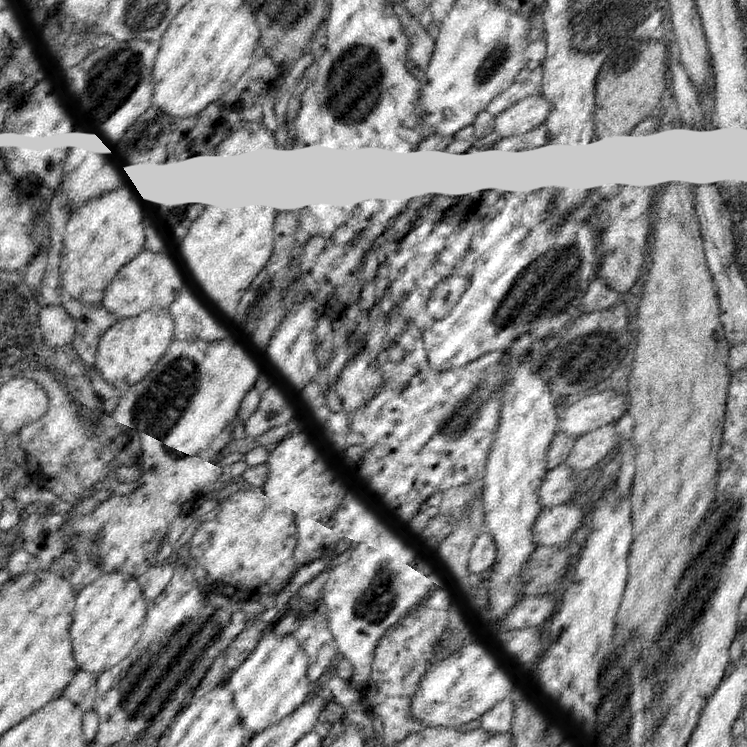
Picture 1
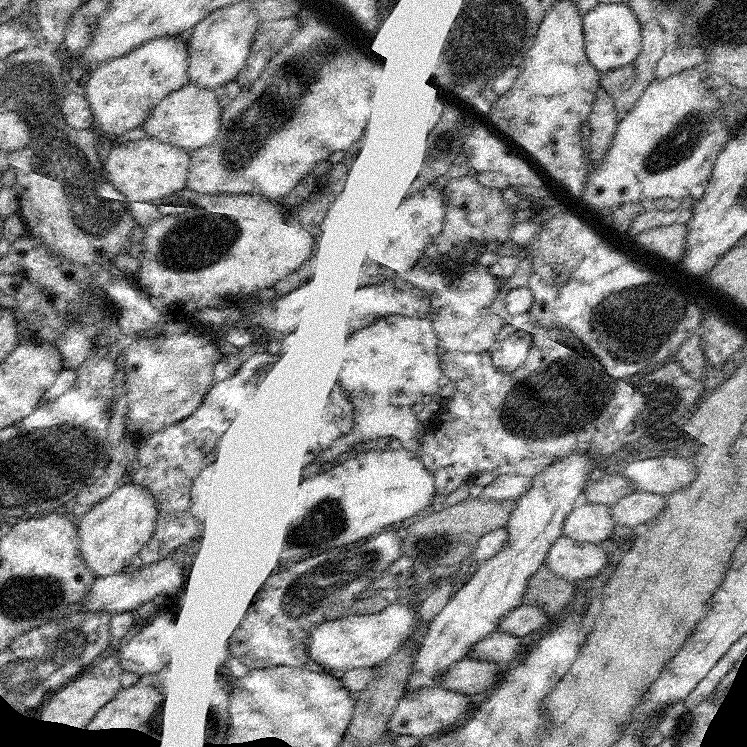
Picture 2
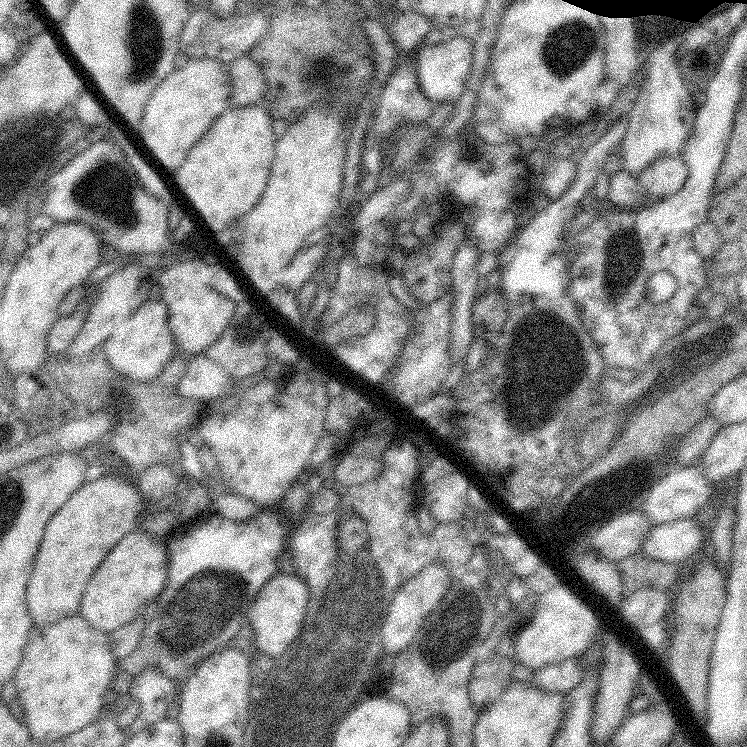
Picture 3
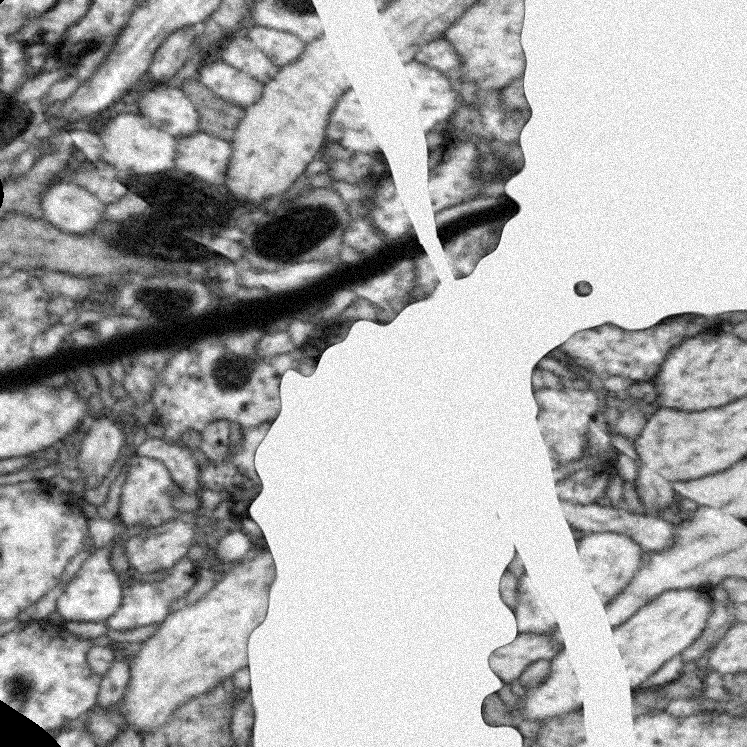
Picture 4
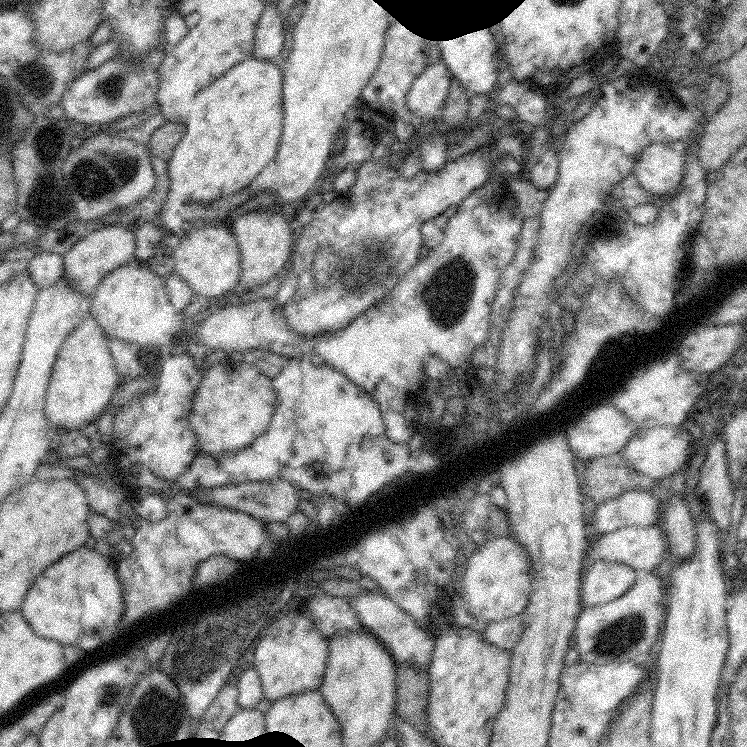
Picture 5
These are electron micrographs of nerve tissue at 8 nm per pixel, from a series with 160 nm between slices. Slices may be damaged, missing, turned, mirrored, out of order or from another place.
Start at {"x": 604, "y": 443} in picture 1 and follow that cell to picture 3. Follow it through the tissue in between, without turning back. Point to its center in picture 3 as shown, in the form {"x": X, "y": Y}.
{"x": 728, "y": 451}

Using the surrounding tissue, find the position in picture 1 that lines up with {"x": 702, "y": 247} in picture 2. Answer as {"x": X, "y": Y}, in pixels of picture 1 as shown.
{"x": 579, "y": 90}

